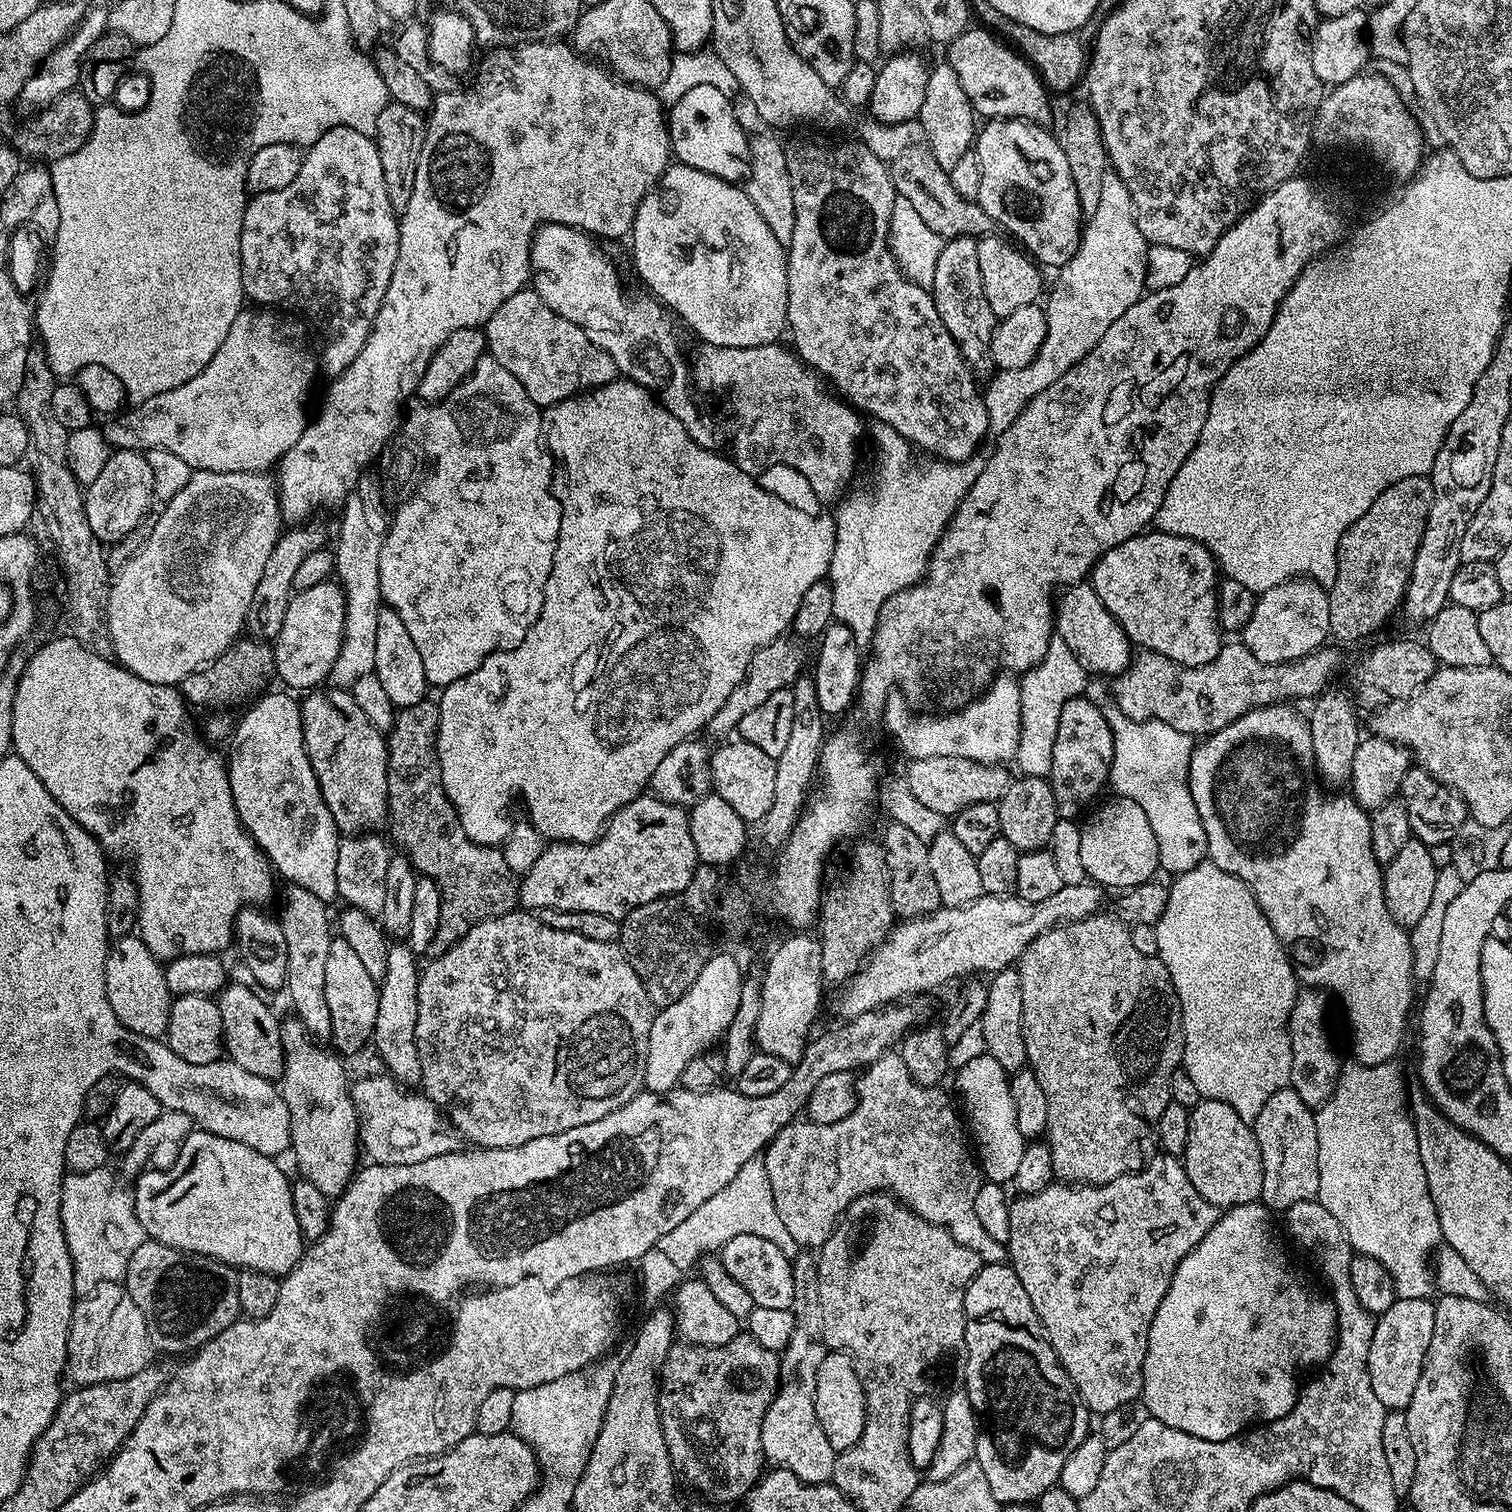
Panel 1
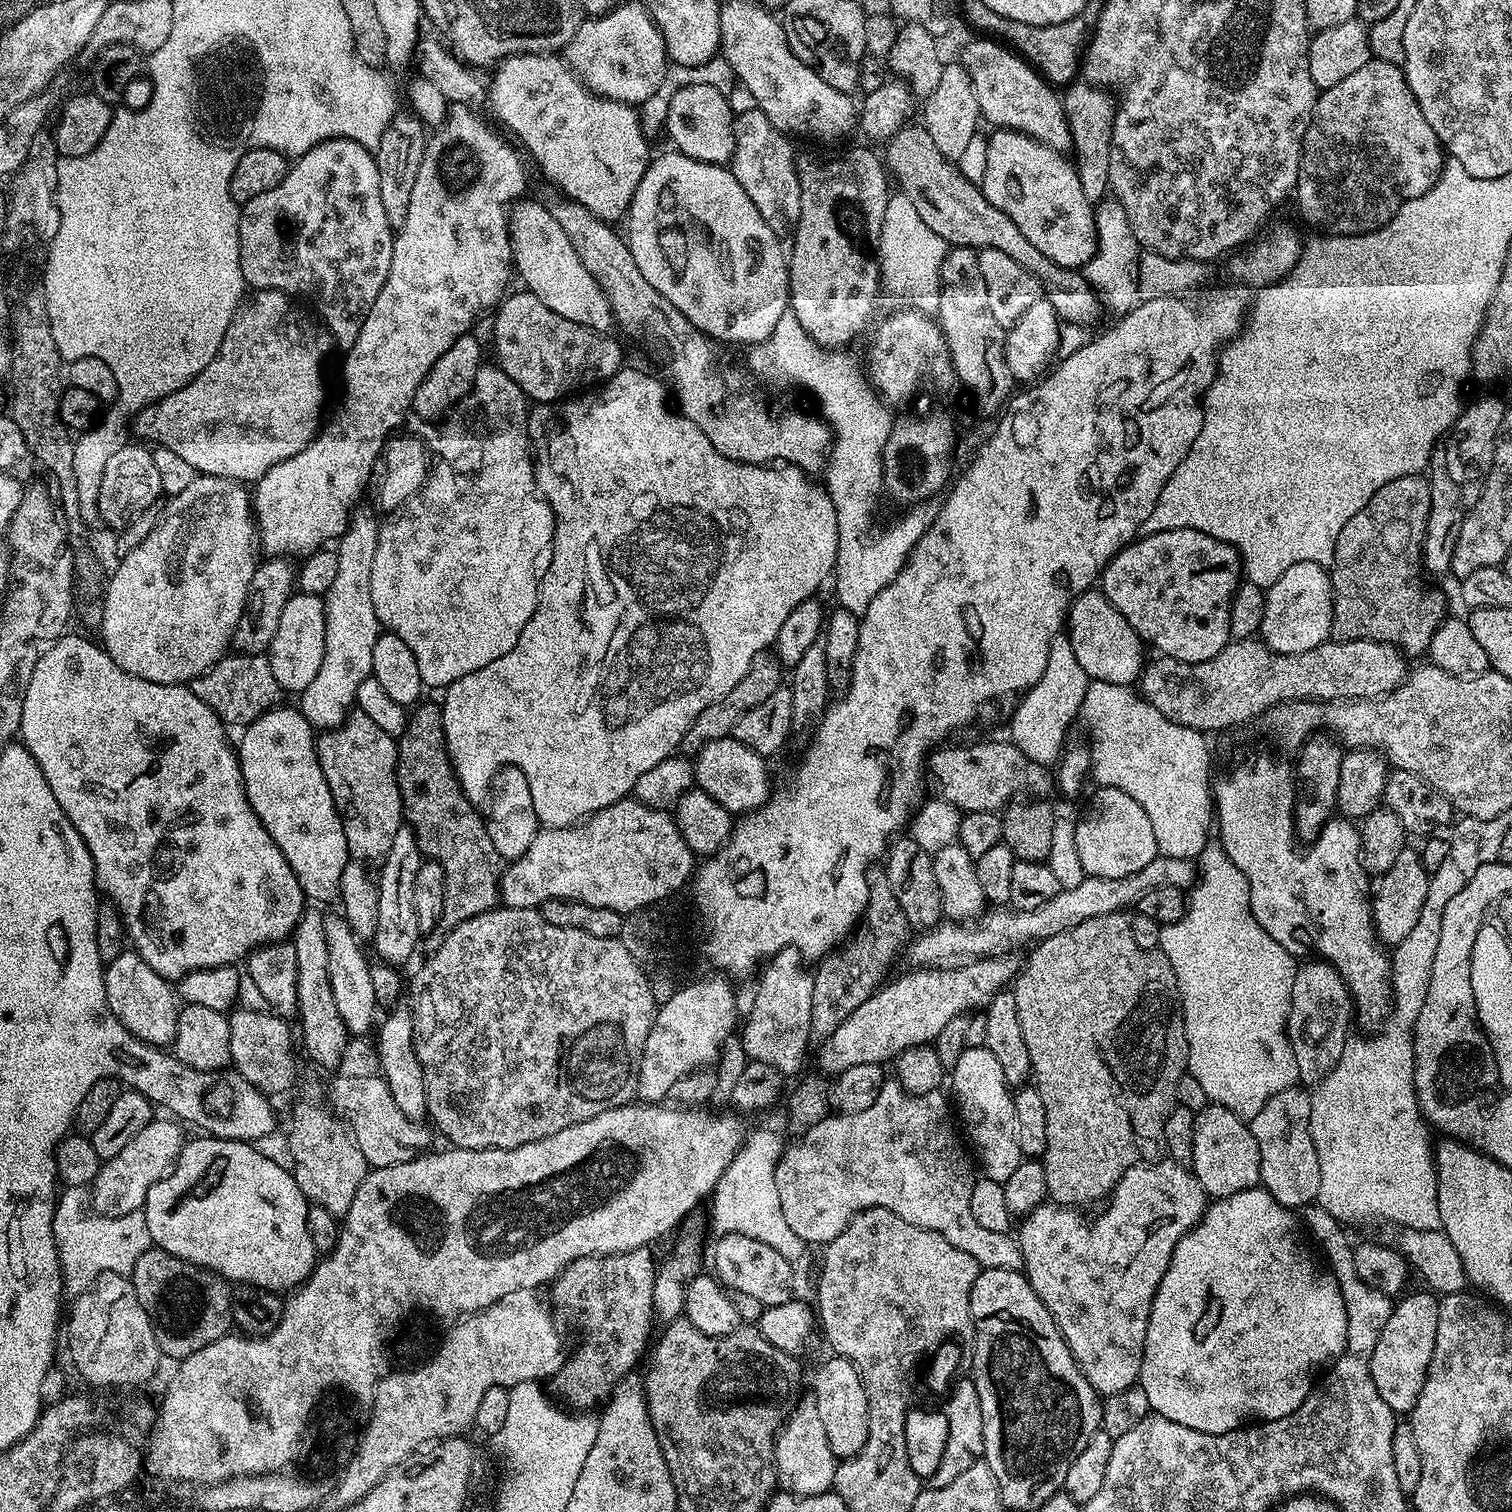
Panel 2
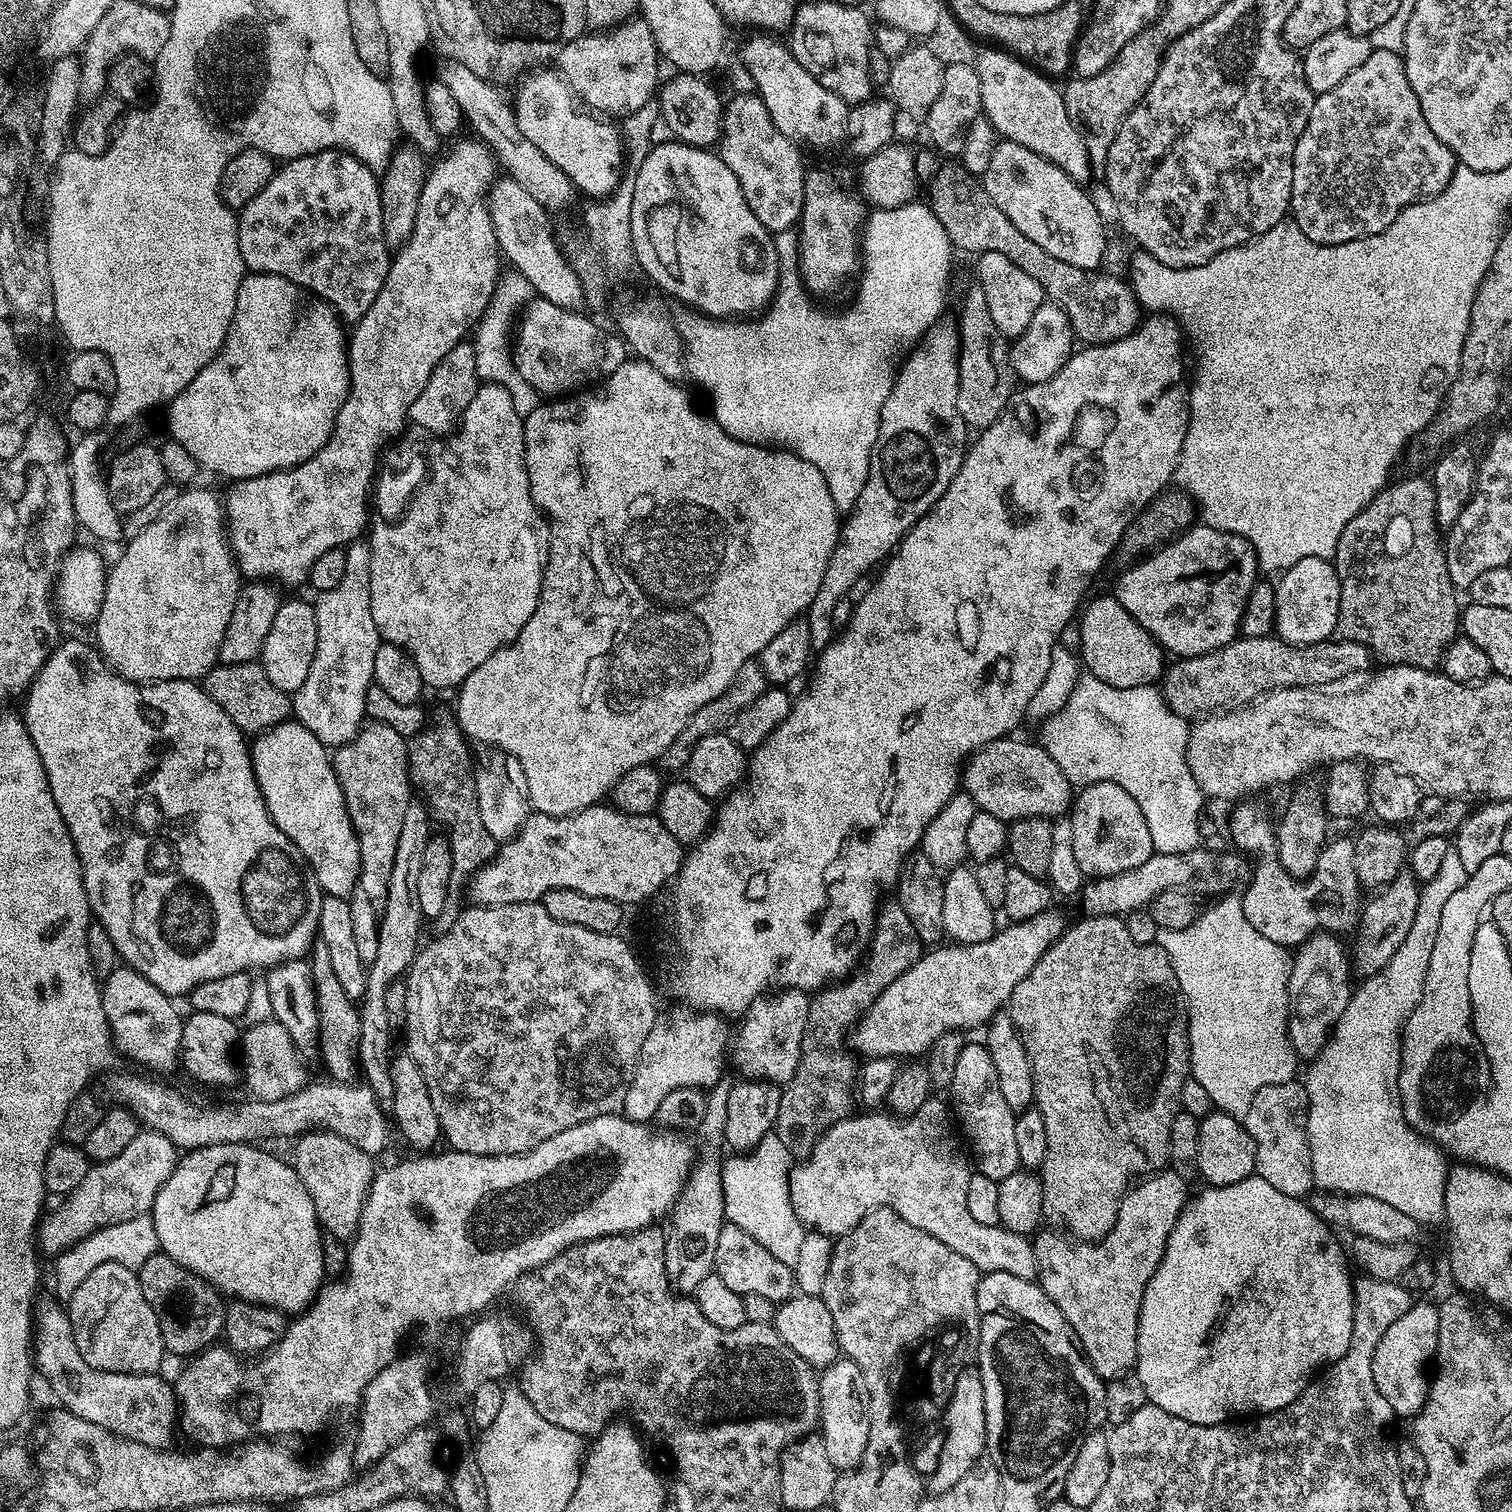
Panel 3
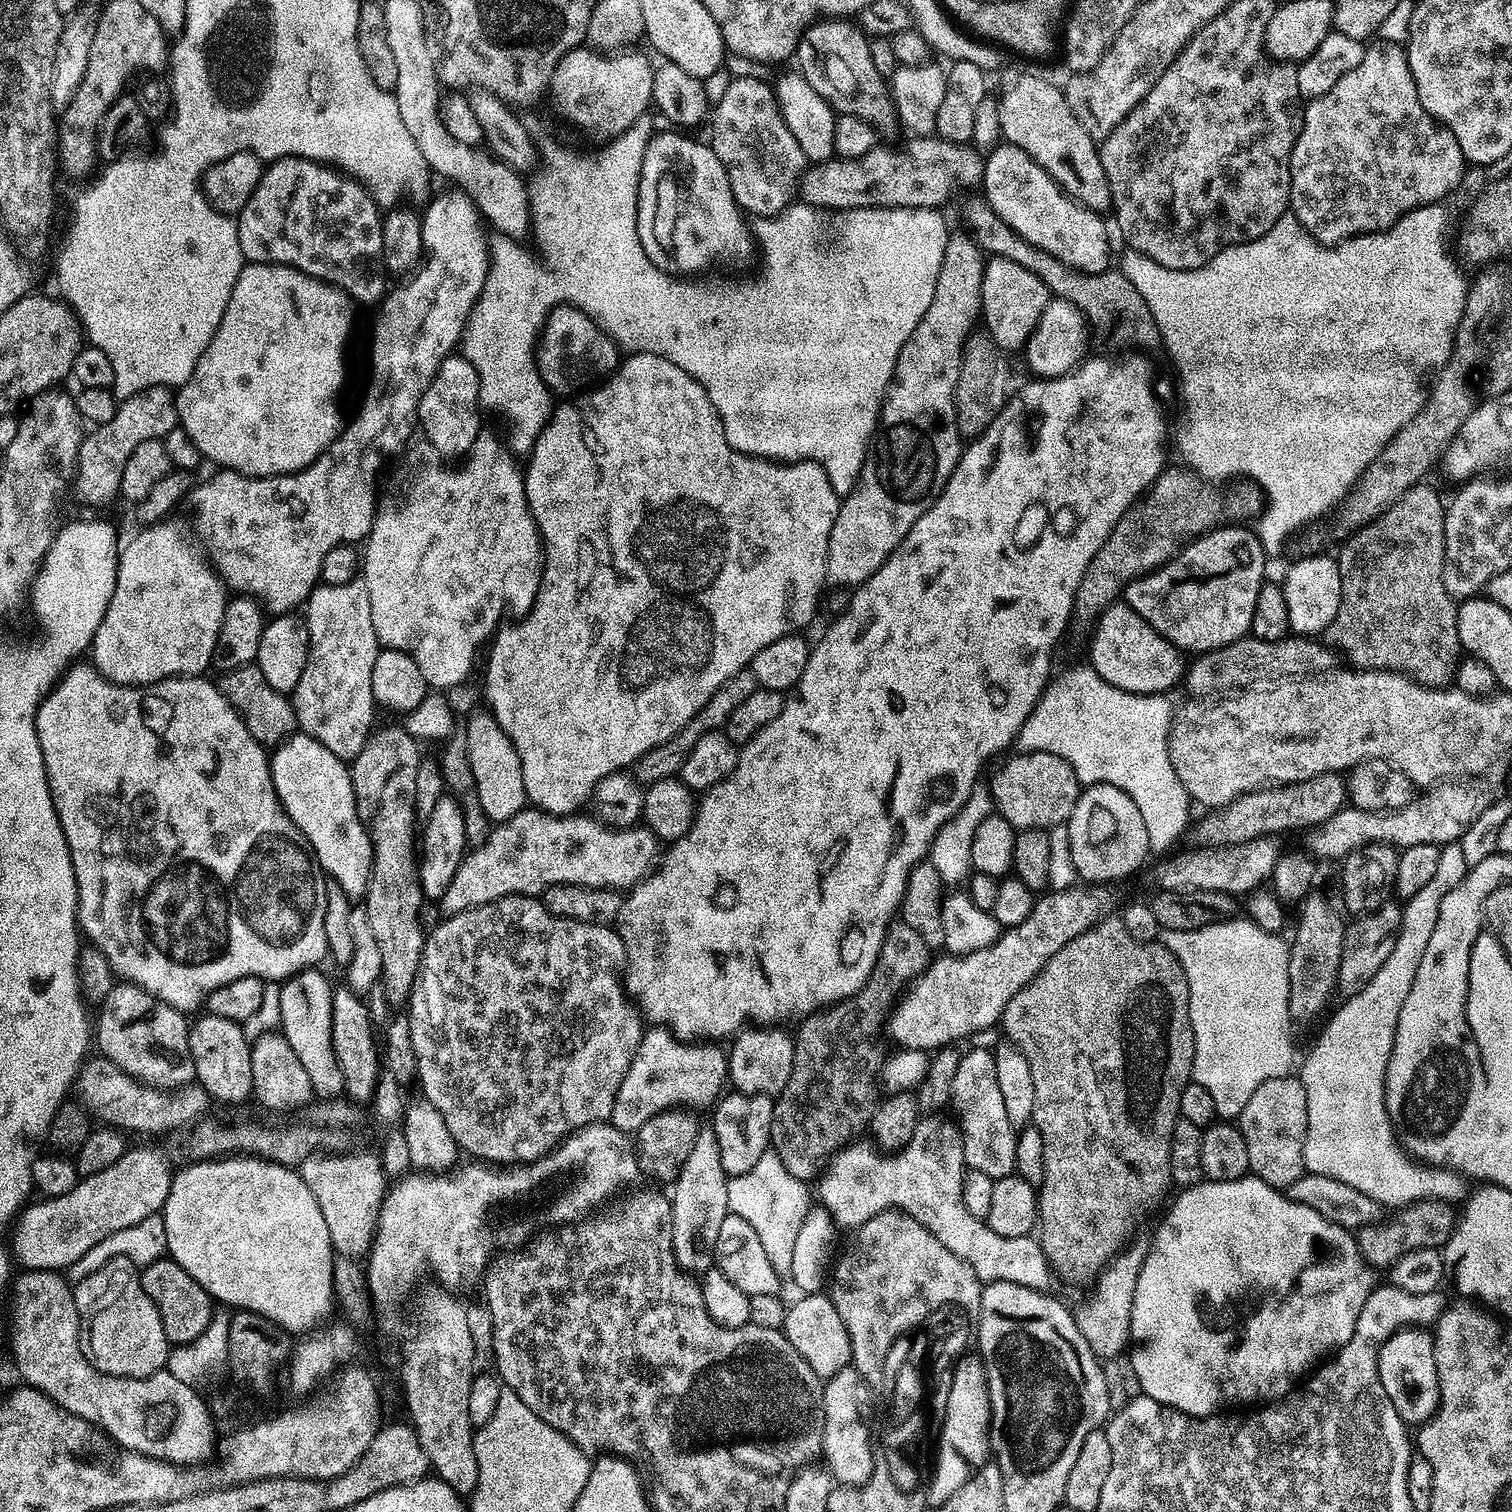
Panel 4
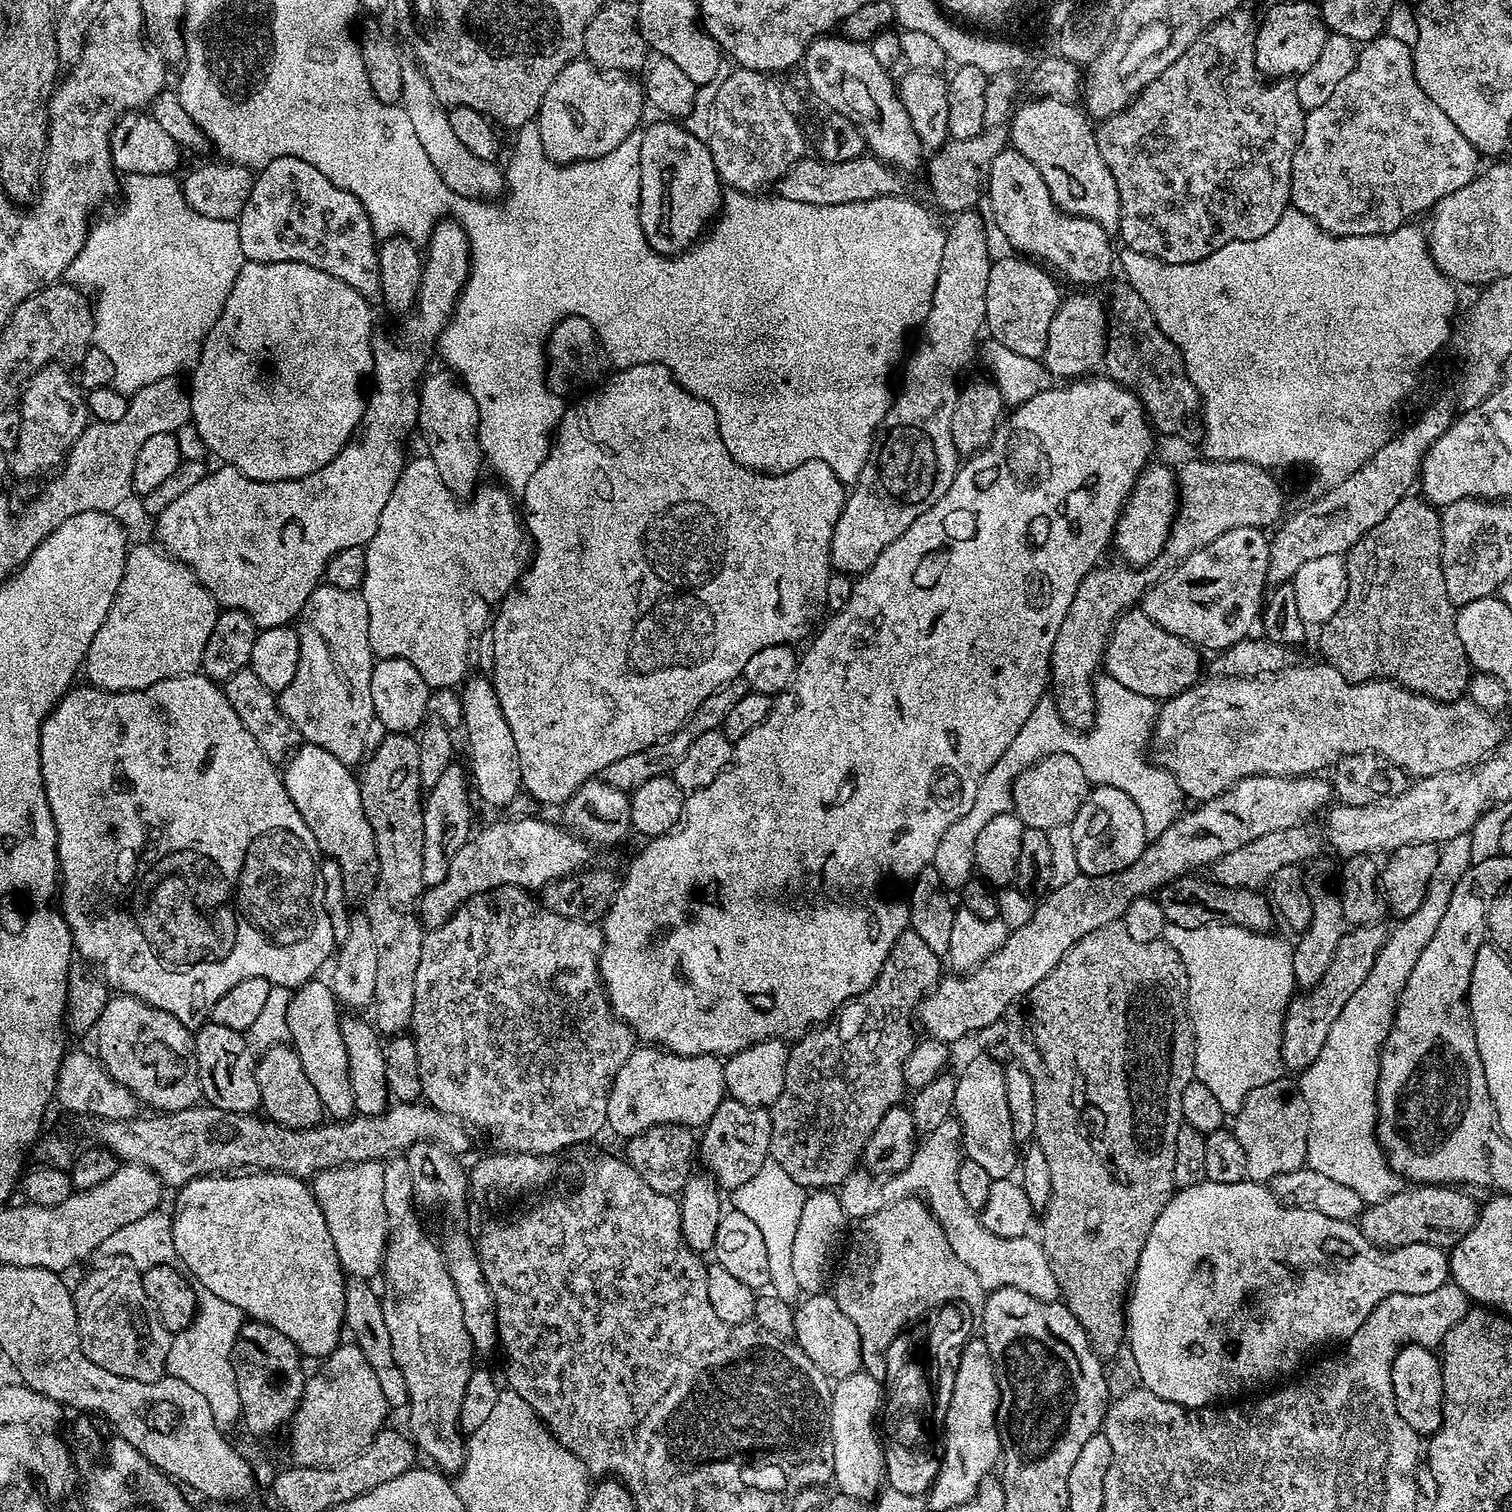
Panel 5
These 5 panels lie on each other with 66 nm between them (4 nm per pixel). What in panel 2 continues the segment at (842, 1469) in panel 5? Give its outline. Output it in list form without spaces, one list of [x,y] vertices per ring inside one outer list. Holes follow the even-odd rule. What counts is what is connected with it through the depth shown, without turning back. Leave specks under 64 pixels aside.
[[[839,1354],[829,1355],[829,1360],[816,1372],[812,1380],[812,1396],[818,1418],[822,1418],[822,1426],[826,1426],[826,1442],[830,1442],[830,1450],[837,1458],[847,1458],[858,1454],[866,1444],[868,1433],[868,1403],[866,1390],[862,1386],[862,1378],[852,1362]]]

